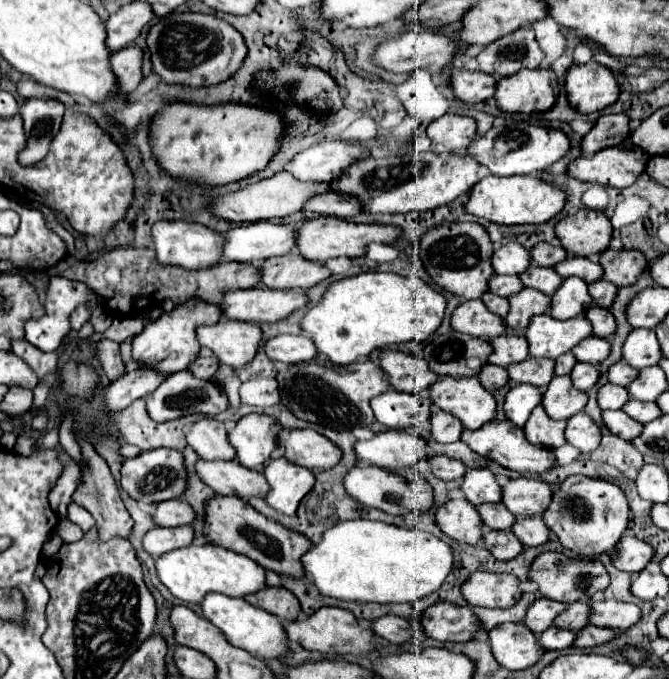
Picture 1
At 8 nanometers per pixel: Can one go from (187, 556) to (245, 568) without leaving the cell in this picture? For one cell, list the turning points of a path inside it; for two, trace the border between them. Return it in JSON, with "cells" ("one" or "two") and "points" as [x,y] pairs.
{"cells":"one","points":[[192,559]]}

